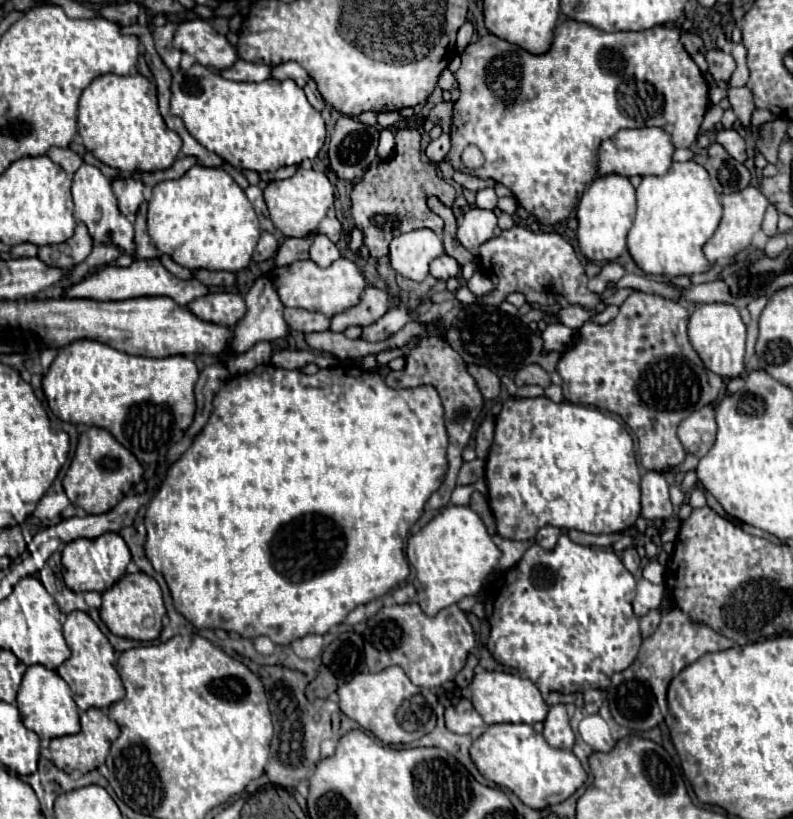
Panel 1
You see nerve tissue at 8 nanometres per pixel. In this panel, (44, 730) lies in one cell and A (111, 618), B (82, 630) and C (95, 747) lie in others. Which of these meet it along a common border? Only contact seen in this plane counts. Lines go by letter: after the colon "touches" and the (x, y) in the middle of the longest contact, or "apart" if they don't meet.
A: apart
B: touches (69, 688)
C: touches (71, 734)

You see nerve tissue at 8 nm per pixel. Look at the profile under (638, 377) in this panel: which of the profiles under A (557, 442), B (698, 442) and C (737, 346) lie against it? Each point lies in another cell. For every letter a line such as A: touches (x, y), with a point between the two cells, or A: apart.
A: touches (634, 440)
B: touches (685, 418)
C: touches (698, 354)

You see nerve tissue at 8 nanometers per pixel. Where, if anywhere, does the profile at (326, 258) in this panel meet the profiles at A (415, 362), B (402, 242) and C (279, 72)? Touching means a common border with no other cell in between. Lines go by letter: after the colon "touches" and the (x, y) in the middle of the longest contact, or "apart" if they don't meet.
A: apart
B: apart
C: apart

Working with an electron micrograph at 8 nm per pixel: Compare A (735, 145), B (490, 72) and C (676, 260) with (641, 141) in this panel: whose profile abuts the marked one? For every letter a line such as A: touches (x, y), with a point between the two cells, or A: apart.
A: apart
B: touches (632, 128)
C: touches (658, 175)

